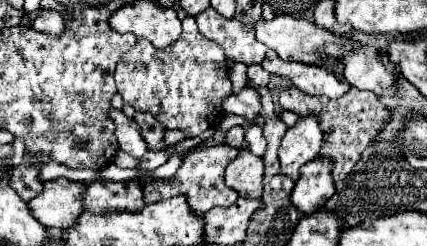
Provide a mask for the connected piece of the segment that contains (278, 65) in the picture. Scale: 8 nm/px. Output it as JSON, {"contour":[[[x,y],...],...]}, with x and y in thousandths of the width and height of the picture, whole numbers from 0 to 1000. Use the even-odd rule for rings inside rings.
{"contour":[[[642,207],[623,215],[614,272],[628,297],[646,297],[679,321],[684,346],[693,346],[703,370],[721,386],[759,386],[792,402],[820,362],[820,346],[806,321],[792,321],[773,280],[689,248],[660,248]]]}

